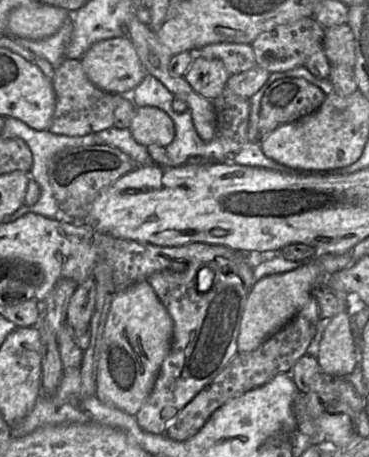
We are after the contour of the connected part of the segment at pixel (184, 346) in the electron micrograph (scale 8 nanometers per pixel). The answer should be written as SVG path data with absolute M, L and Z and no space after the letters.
M188 268L182 272L163 270L152 273L147 282L164 305L174 324L173 337L169 351L161 365L153 389L147 400L135 415L139 426L146 432L164 434L168 425L193 398L209 384L238 353L237 339L240 323L250 289L244 286L242 279L234 272L223 273L215 268L211 273L211 286L207 291L198 289L197 280L191 281Z

